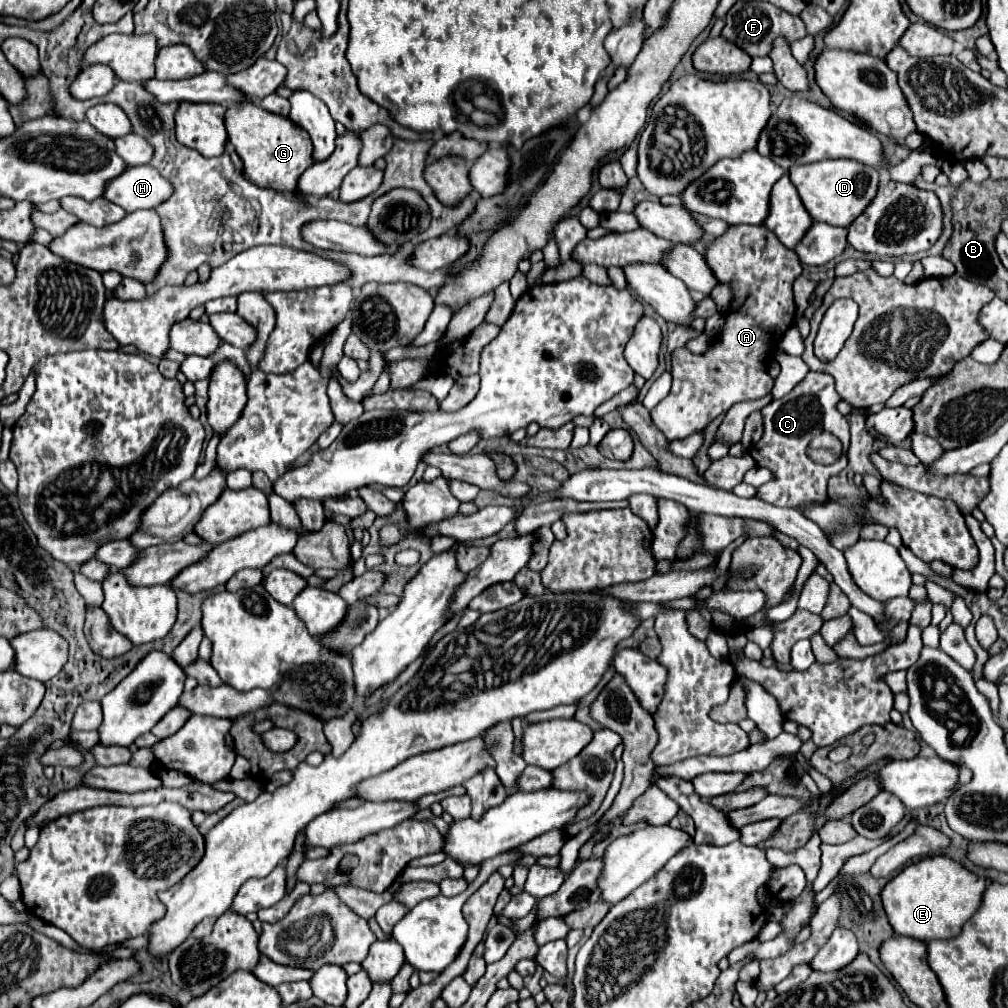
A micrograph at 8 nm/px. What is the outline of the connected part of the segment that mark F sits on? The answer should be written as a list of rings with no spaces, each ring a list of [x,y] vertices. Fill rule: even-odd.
[[[735,1],[735,5],[725,15],[725,27],[721,31],[721,37],[733,41],[751,57],[765,57],[771,51],[773,39],[779,35],[785,35],[787,41],[793,43],[797,39],[803,39],[807,35],[807,29],[797,15],[791,15],[771,3],[759,3],[759,1]]]

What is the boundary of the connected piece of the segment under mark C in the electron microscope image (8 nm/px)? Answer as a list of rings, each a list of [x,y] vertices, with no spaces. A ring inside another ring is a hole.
[[[809,371],[807,377],[785,397],[771,401],[761,409],[763,415],[763,435],[749,449],[749,455],[757,465],[767,467],[773,473],[773,479],[761,485],[757,497],[777,505],[777,507],[799,507],[803,503],[821,503],[827,499],[827,481],[831,475],[839,473],[847,465],[847,445],[849,445],[849,423],[837,411],[837,403],[841,397],[835,391],[835,381],[827,373]],[[829,431],[843,445],[843,455],[833,465],[819,465],[807,457],[807,445],[817,433]]]

